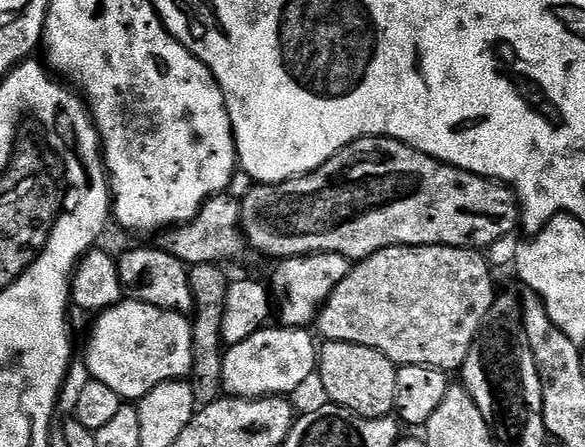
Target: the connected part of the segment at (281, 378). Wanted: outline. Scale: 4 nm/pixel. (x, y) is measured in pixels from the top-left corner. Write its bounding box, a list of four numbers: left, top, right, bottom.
[222,327,319,397]

